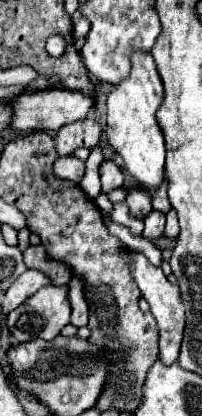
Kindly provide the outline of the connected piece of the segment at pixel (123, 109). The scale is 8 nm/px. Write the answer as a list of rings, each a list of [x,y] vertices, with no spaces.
[[[134,51],[130,55],[130,75],[116,83],[108,93],[106,137],[116,153],[124,157],[124,167],[144,185],[158,187],[164,173],[164,137],[156,123],[156,109],[162,101],[162,81],[150,53]]]

